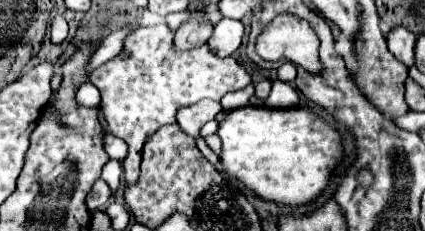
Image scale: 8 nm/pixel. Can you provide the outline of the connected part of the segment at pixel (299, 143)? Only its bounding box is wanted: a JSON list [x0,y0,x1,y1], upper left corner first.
[218,106,344,208]

